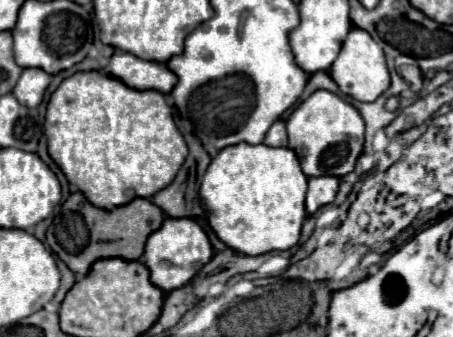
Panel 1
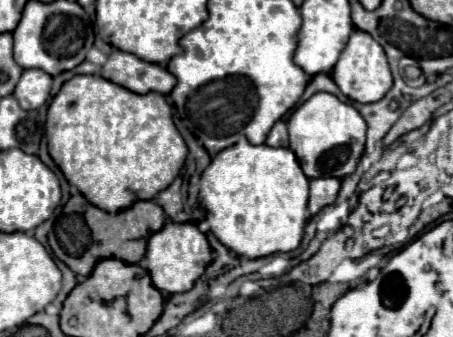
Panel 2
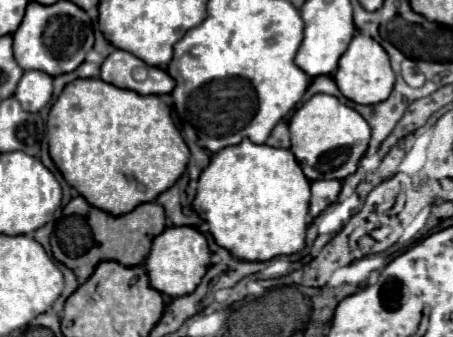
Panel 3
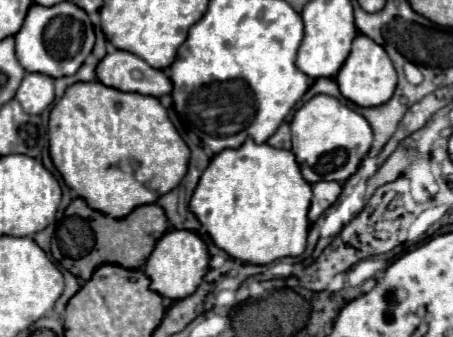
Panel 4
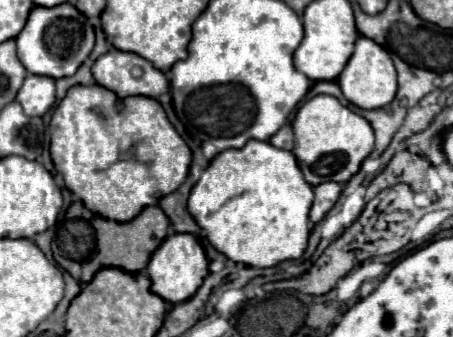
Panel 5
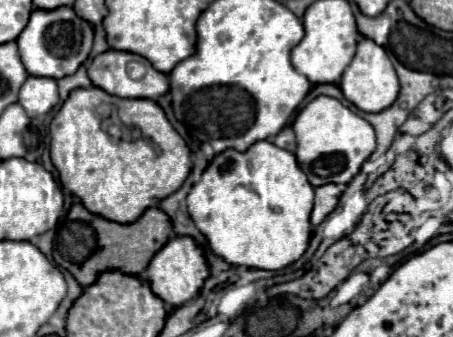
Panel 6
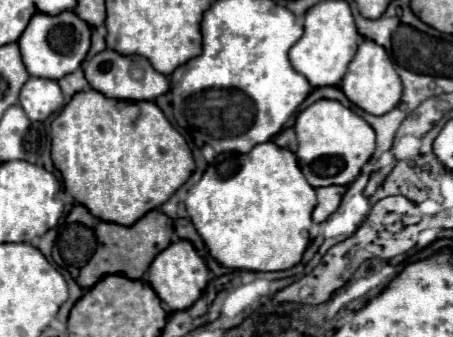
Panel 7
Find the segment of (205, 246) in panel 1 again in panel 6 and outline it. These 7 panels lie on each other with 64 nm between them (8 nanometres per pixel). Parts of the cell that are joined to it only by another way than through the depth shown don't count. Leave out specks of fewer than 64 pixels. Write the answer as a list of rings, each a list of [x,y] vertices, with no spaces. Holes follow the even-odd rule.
[[[174,236],[170,238],[160,252],[152,258],[152,262],[146,268],[146,278],[152,286],[152,292],[160,296],[166,304],[170,306],[182,306],[184,302],[192,300],[198,296],[204,280],[208,278],[208,264],[196,246],[194,238],[190,236]]]

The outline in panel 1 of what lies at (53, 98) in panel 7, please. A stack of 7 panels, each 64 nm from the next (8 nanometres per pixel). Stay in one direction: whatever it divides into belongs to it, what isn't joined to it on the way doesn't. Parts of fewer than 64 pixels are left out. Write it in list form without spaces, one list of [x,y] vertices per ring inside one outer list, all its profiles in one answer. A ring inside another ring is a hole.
[[[24,68],[12,94],[26,108],[34,108],[42,102],[42,96],[48,84],[50,84],[50,74],[46,74],[42,68]]]

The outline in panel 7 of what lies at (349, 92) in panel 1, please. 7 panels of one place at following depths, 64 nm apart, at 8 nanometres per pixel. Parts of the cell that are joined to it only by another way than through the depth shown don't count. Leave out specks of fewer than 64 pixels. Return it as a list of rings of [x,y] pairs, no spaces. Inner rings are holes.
[[[364,40],[358,46],[358,52],[356,52],[354,60],[350,62],[348,72],[342,78],[340,88],[342,88],[342,92],[346,94],[346,98],[352,104],[356,104],[358,108],[366,110],[368,114],[376,114],[376,116],[390,112],[400,102],[400,96],[402,96],[400,76],[396,74],[394,66],[392,66],[392,62],[390,62],[390,58],[386,54],[386,50],[380,48],[372,40]]]

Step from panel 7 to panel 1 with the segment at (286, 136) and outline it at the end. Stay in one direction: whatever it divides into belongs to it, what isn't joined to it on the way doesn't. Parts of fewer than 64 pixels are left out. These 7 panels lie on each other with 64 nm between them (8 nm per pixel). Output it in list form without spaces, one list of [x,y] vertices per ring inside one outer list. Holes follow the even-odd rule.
[[[276,120],[270,126],[270,130],[266,132],[264,144],[266,146],[286,146],[288,144],[288,140],[286,140],[286,124],[282,120]]]

